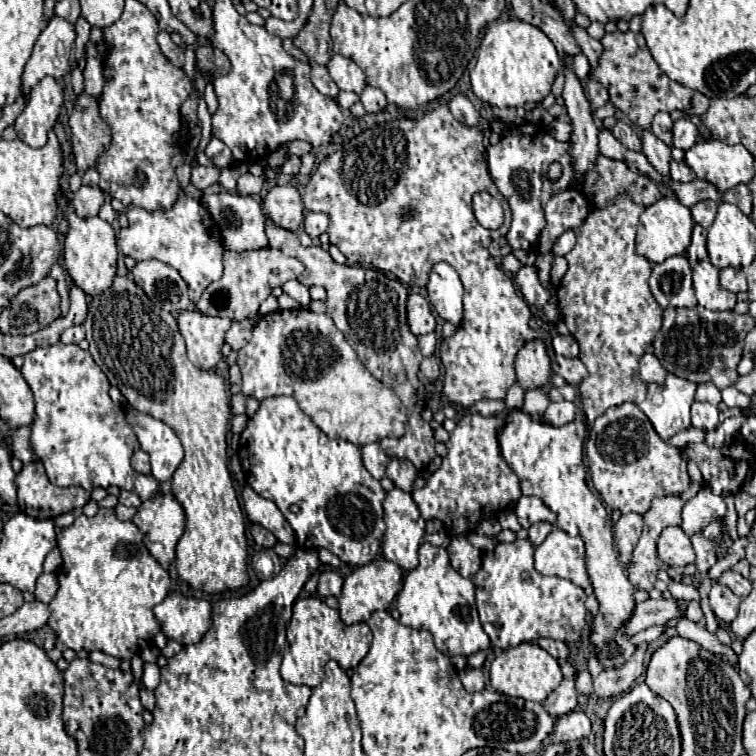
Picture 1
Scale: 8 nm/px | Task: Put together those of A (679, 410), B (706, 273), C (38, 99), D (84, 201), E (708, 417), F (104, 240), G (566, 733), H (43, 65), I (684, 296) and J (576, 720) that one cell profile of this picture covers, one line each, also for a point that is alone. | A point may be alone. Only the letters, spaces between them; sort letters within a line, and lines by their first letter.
A
B
C
D
E
F
G J
H
I

